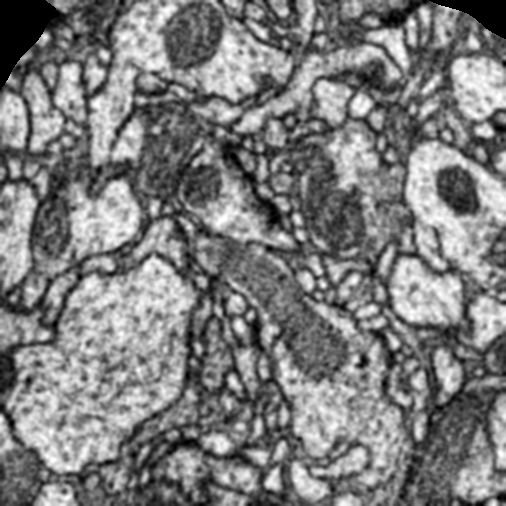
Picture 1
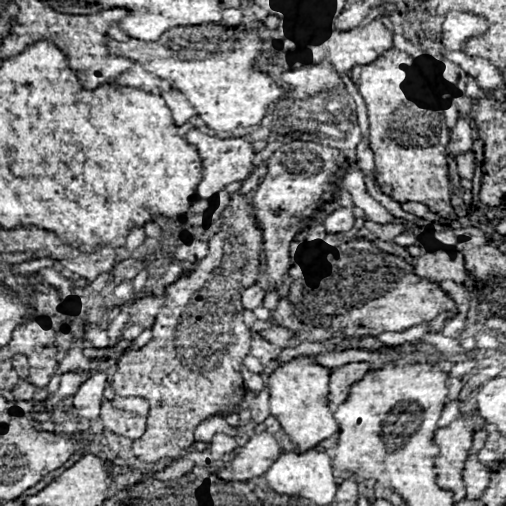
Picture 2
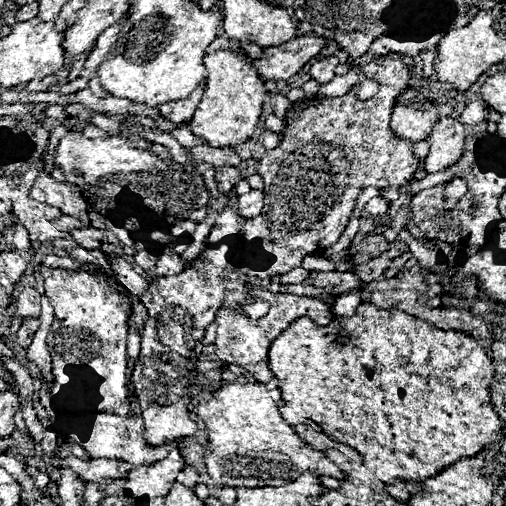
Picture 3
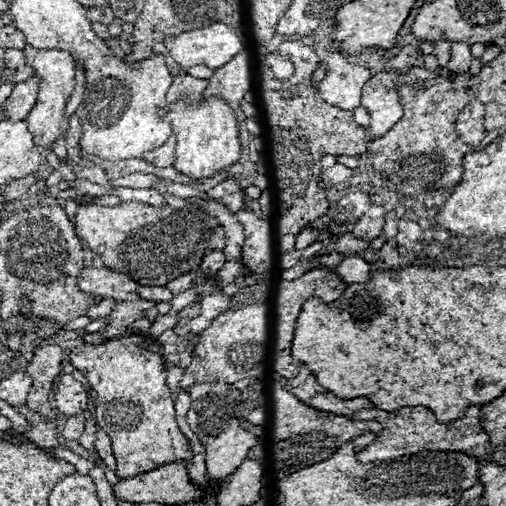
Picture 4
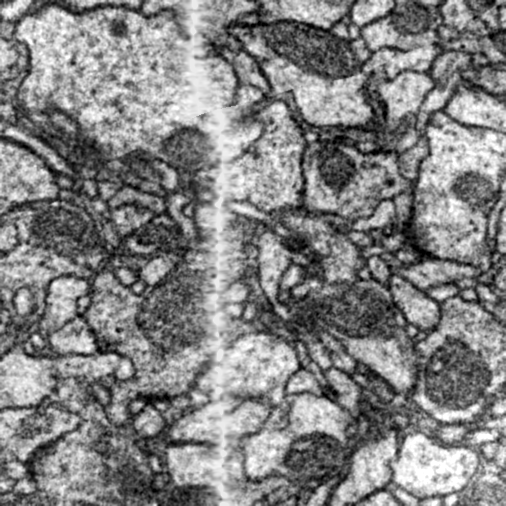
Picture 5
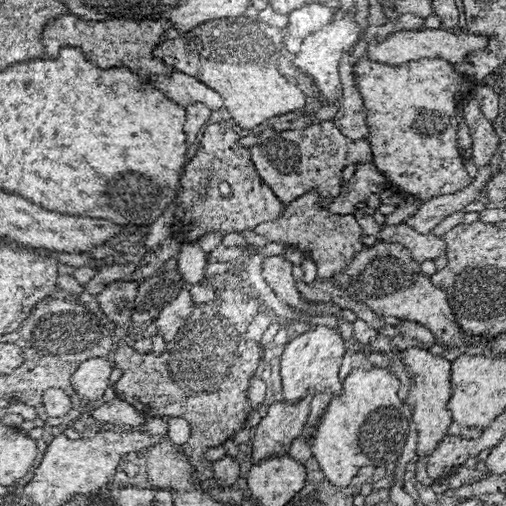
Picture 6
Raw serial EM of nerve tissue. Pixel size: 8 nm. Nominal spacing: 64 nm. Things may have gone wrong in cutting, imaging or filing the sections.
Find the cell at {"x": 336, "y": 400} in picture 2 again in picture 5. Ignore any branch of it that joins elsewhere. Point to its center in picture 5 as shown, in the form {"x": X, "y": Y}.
{"x": 304, "y": 380}

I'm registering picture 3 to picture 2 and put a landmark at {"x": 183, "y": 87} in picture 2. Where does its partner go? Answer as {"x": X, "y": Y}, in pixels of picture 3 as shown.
{"x": 289, "y": 430}

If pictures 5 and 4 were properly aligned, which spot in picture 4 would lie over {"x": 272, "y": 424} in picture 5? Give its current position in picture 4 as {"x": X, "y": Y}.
{"x": 164, "y": 106}

